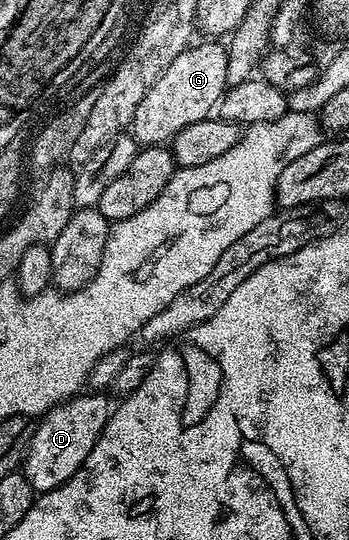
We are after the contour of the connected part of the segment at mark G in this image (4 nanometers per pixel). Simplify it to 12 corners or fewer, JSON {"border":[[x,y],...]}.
{"border":[[220,41],[181,52],[128,128],[165,144],[209,118],[228,88]]}

